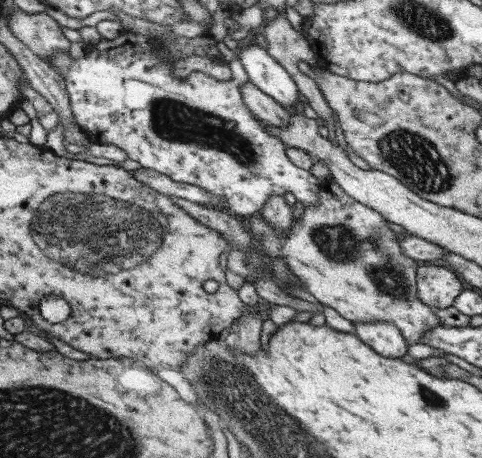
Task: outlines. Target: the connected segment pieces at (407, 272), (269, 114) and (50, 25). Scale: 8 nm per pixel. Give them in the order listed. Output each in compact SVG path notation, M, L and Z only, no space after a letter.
M323 181L323 186L317 192L317 206L304 208L302 216L298 219L291 220L291 229L289 235L279 241L276 238L274 229L261 218L261 213L249 215L242 220L247 228L250 228L253 240L258 240L259 247L263 251L267 260L273 260L279 257L281 261L287 263L289 271L293 273L296 280L313 295L317 303L321 303L325 307L333 308L341 318L349 320L349 322L389 322L393 324L401 336L408 344L419 344L421 336L433 328L433 326L441 325L441 321L433 314L433 311L426 304L420 302L417 296L416 288L416 270L417 264L415 260L407 256L403 256L400 241L397 240L397 234L389 230L387 220L377 214L375 210L367 208L365 204L359 204L357 200L353 200L348 194L339 192L337 196L329 190L325 184L329 181Z
M249 80L243 82L240 87L240 96L253 116L273 128L283 128L285 124L289 124L289 112L250 83Z
M16 5L8 21L11 33L40 59L49 60L55 50L68 50L70 42L63 37L58 24L46 12L26 14Z

